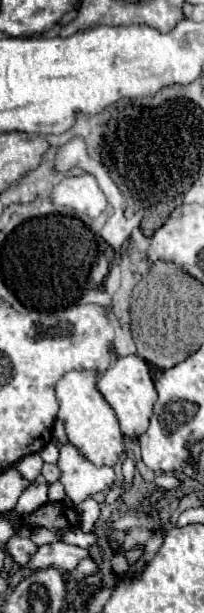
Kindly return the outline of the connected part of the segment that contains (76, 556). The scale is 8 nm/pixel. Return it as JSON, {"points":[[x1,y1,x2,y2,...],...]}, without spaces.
{"points":[[54,542,40,546,38,552,32,556,28,562,28,568,58,568,58,570,74,570,84,558,90,556,90,550,64,544,64,542]]}

